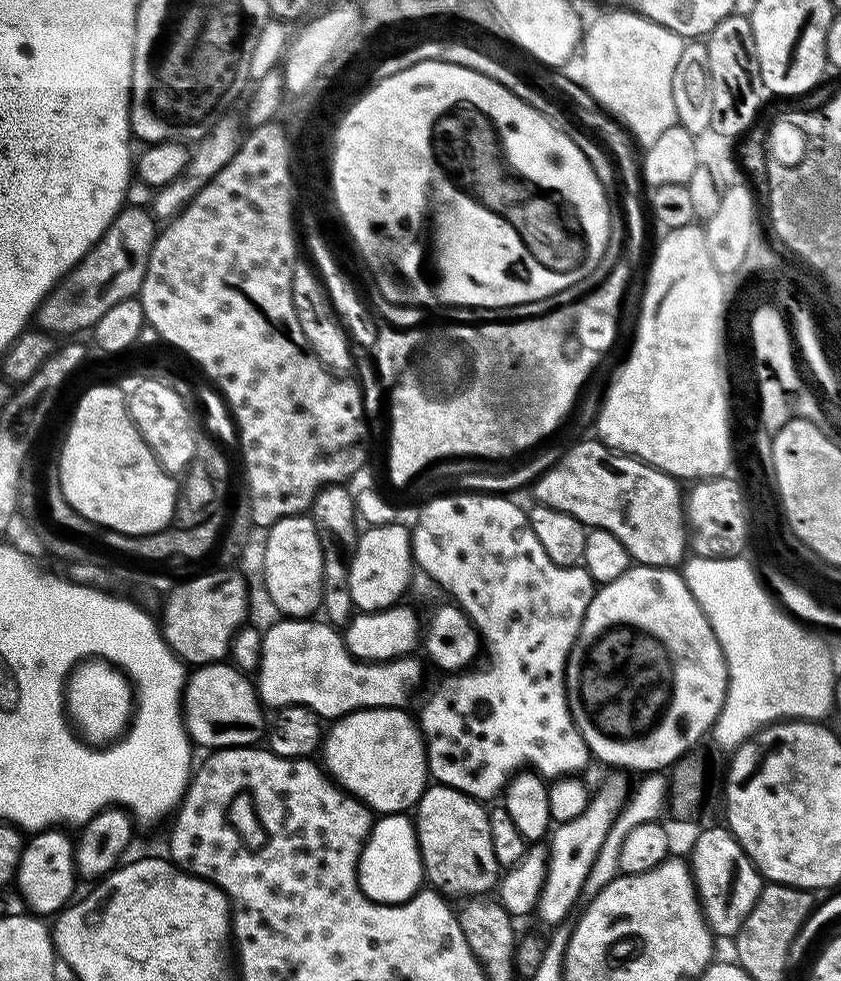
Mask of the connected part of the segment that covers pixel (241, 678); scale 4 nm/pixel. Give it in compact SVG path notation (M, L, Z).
M217 662L214 664L202 664L195 669L196 672L187 677L184 686L184 698L182 701L182 715L184 726L193 745L215 750L217 748L247 748L256 746L266 736L266 708L260 701L257 685L245 673L241 672L231 662Z

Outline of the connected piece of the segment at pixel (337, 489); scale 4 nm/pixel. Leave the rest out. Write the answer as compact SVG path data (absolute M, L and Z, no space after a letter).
M330 484L317 491L310 509L314 526L318 530L318 538L322 546L322 566L324 567L324 603L323 615L332 627L339 630L347 629L351 622L354 609L350 598L350 582L348 581L348 566L352 555L356 552L358 539L358 513L354 492L344 484Z

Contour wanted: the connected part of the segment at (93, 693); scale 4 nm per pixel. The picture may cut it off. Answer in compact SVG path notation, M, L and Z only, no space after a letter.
M79 663L76 665L75 668L72 670L71 676L68 677L68 682L66 685L66 712L69 717L74 721L75 727L79 729L82 733L83 739L88 742L93 742L92 740L104 740L100 742L112 742L117 739L127 729L130 723L130 717L133 715L134 712L134 688L133 685L130 683L129 680L120 680L120 676L116 676L116 672L108 672L108 668L100 668L100 664L87 664L84 666L83 664Z

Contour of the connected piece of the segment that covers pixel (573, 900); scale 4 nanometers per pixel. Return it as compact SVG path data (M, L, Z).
M613 771L613 776L608 776L600 784L600 789L591 793L588 805L576 818L564 823L557 823L551 829L548 850L548 873L546 882L540 891L540 900L536 904L535 915L549 926L563 925L571 914L572 907L582 900L583 884L595 859L598 858L606 836L610 833L612 824L618 819L630 795L630 784L623 771Z

